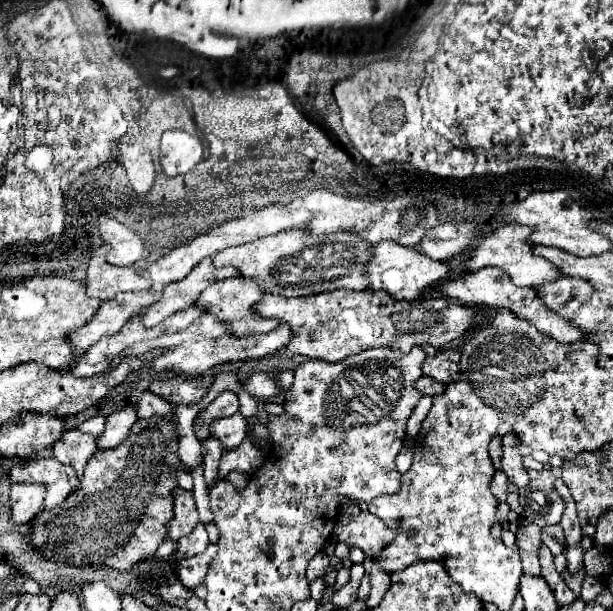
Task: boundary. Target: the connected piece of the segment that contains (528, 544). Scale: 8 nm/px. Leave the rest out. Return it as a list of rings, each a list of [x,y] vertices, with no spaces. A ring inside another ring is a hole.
[[[524,522],[516,530],[516,544],[522,556],[524,574],[540,576],[540,562],[538,562],[538,546],[540,546],[540,528],[534,522]]]

